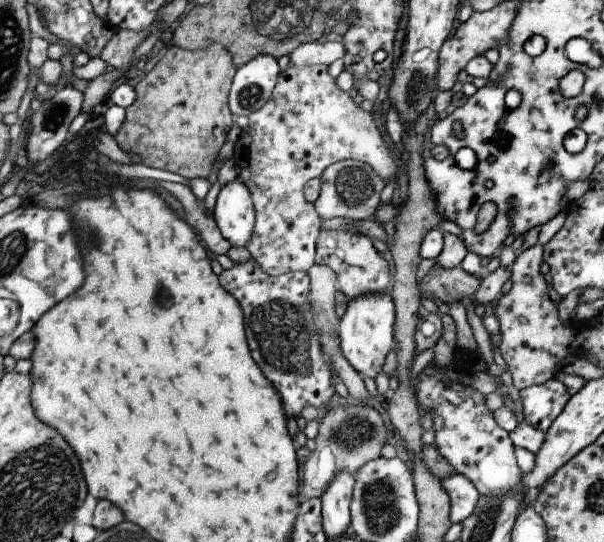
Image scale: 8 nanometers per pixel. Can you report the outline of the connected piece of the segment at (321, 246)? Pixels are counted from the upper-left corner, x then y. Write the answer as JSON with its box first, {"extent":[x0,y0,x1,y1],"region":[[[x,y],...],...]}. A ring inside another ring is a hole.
{"extent":[315,228,392,299],"region":[[[322,228],[316,242],[315,264],[331,267],[338,278],[338,290],[349,299],[355,299],[369,293],[387,293],[392,277],[389,262],[381,254],[364,234]]]}

